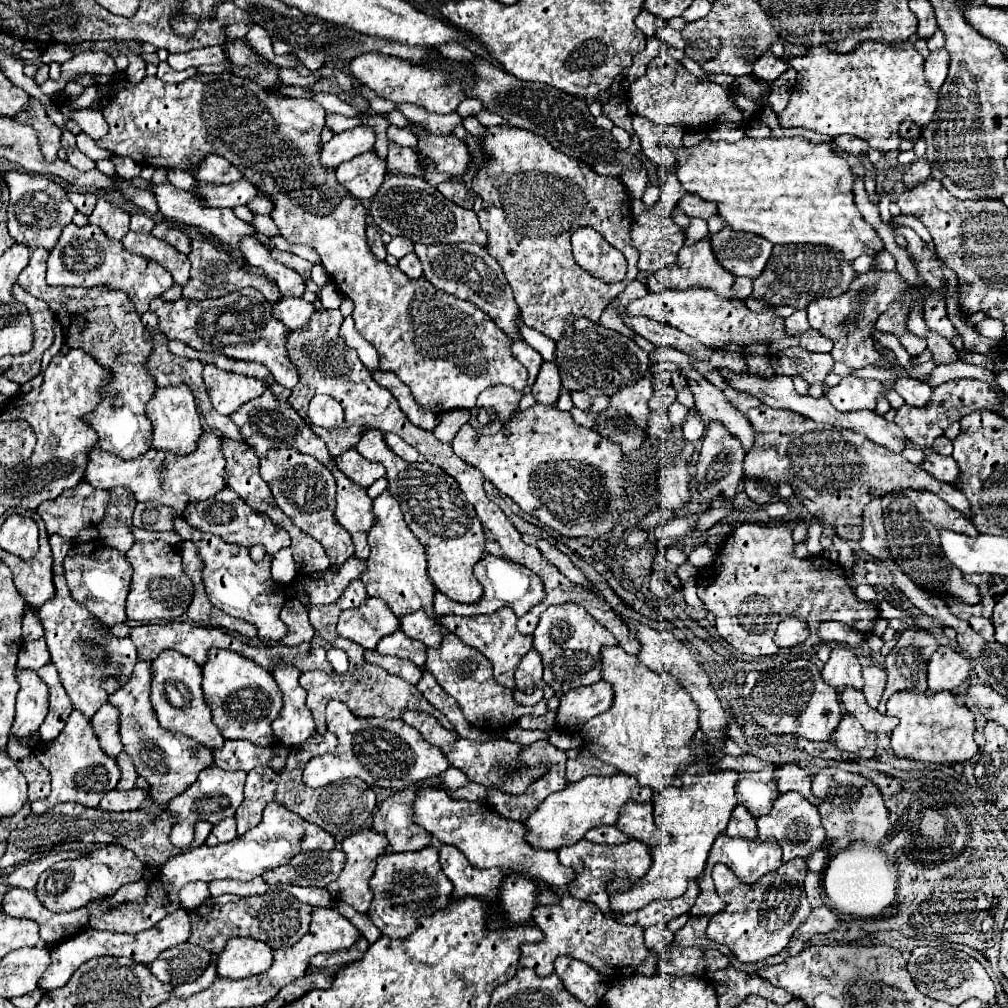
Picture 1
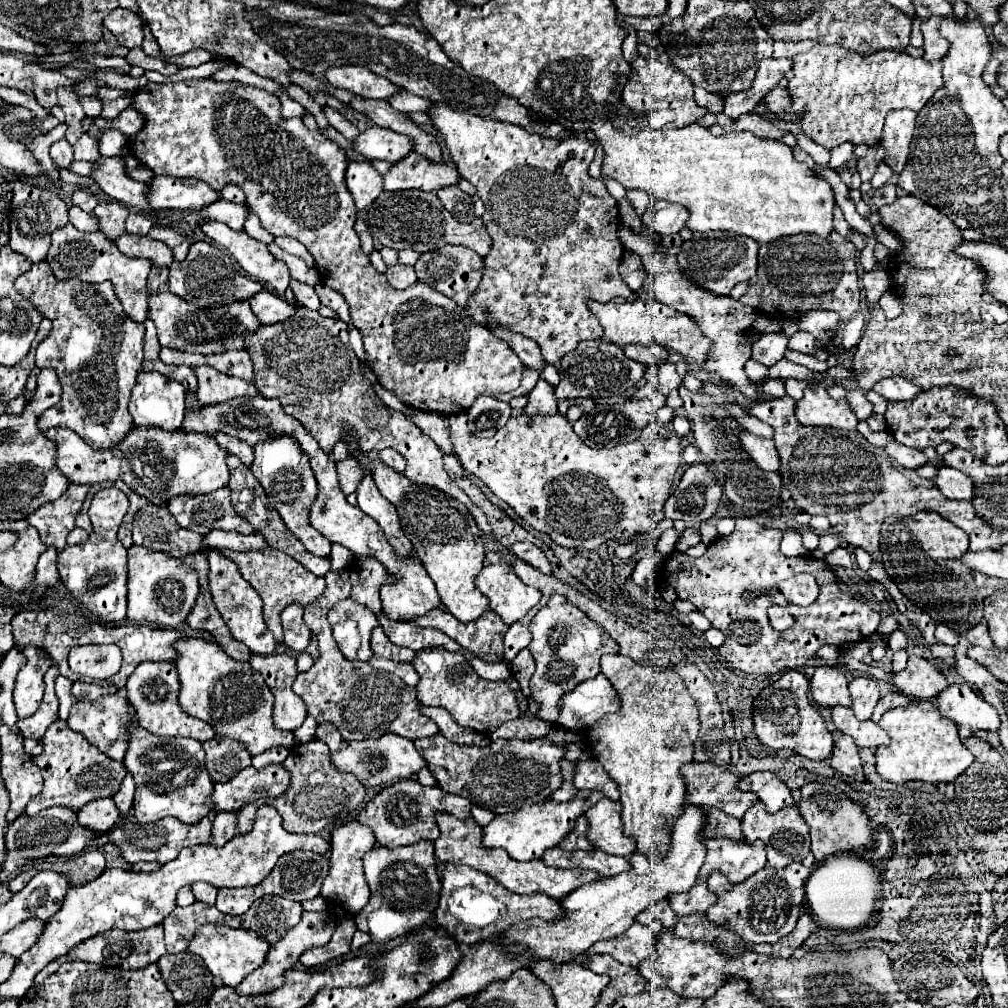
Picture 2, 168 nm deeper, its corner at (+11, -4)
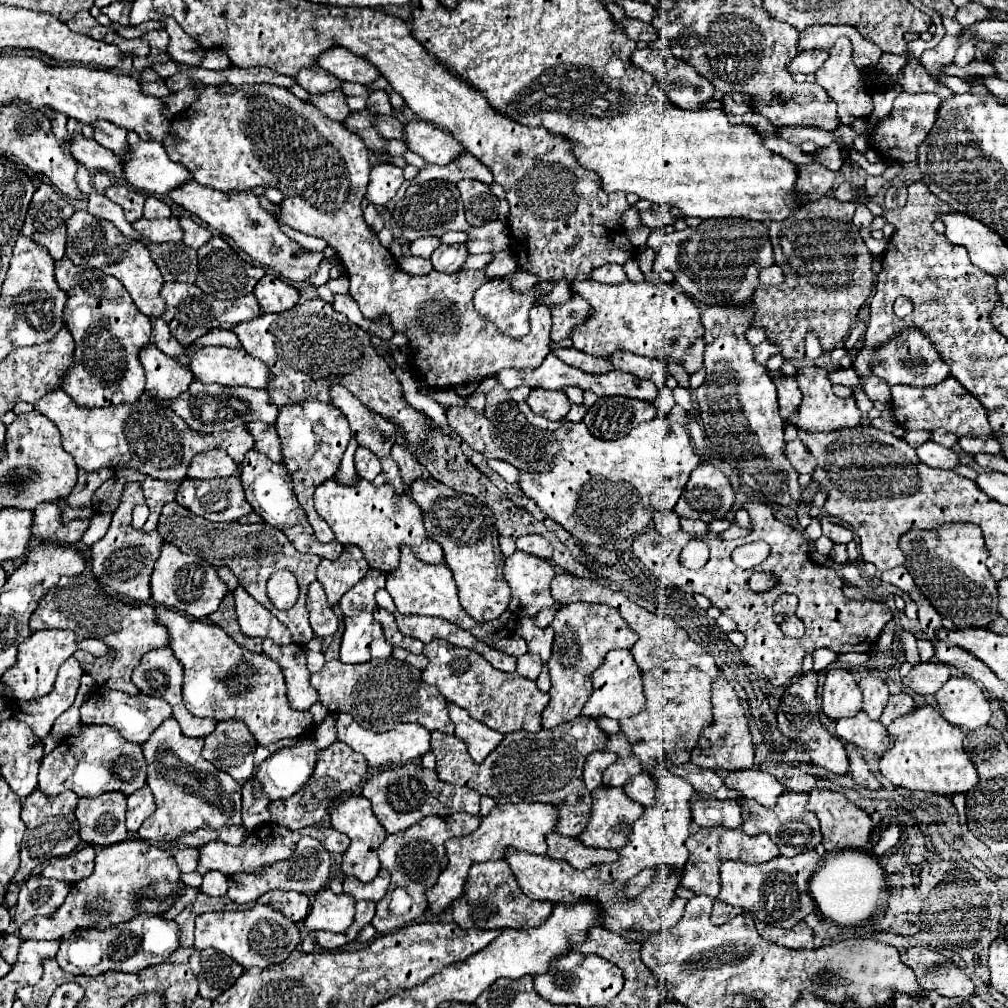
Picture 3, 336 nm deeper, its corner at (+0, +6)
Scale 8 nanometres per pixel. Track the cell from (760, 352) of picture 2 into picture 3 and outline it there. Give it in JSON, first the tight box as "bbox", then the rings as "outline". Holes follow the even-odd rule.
{"bbox":[753,341,779,365],"outline":[[[763,341],[763,343],[759,343],[755,349],[753,349],[753,357],[755,357],[755,363],[757,365],[767,365],[767,361],[769,361],[769,357],[771,355],[775,355],[775,353],[779,353],[779,347],[775,347],[773,343],[767,343],[767,341]]]}

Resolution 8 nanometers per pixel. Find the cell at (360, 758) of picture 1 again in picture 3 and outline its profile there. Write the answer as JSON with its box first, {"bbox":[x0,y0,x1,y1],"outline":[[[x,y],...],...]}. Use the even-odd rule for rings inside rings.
{"bbox":[337,713,431,769],"outline":[[[341,713],[337,719],[337,733],[339,733],[339,741],[353,747],[357,753],[361,753],[367,759],[371,767],[379,767],[379,769],[391,767],[391,765],[407,765],[431,749],[429,731],[419,723],[403,723],[391,731],[373,733],[369,729],[363,729],[351,715]]]}

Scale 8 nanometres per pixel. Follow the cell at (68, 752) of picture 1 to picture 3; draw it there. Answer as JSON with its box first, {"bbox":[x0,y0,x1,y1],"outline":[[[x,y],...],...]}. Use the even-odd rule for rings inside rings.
{"bbox":[39,725,147,797],"outline":[[[87,725],[83,727],[83,735],[63,739],[53,755],[43,757],[39,769],[39,789],[45,795],[59,795],[63,791],[75,791],[79,797],[97,797],[107,791],[131,795],[145,785],[145,779],[147,761],[141,745],[125,741],[109,725]]]}

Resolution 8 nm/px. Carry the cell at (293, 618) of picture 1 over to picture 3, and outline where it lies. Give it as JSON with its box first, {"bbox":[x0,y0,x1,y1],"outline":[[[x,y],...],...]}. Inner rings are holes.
{"bbox":[307,581,339,637],"outline":[[[313,581],[309,585],[309,595],[307,595],[307,609],[311,615],[311,627],[317,637],[329,637],[339,629],[339,619],[331,605],[327,603],[325,589],[319,581]]]}

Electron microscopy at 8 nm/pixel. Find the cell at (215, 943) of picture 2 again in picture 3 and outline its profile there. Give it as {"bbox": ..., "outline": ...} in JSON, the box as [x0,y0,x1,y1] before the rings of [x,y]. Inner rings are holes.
{"bbox":[195,905,301,967],"outline":[[[255,905],[255,909],[247,911],[231,911],[231,913],[205,913],[195,921],[195,949],[213,947],[237,963],[249,967],[271,967],[283,963],[301,943],[301,931],[297,923],[291,923],[281,911],[269,905]]]}

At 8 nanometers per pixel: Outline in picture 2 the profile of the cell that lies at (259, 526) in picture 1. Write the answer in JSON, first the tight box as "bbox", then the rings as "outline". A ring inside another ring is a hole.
{"bbox":[168,487,254,535],"outline":[[[228,487],[204,497],[172,497],[172,501],[168,501],[168,511],[176,517],[180,527],[200,535],[210,529],[236,531],[242,535],[254,533],[252,525],[232,509]]]}

